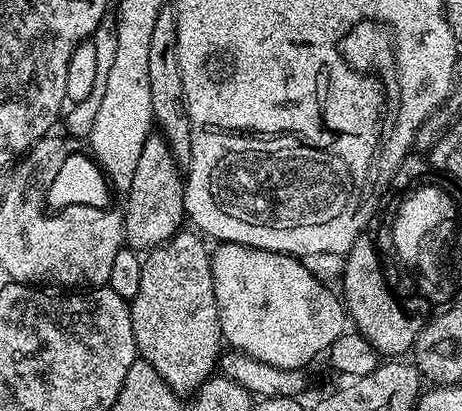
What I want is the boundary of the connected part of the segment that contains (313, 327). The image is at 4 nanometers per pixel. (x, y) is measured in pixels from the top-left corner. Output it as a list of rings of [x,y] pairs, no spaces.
[[[222,242],[210,254],[214,296],[220,313],[220,333],[231,349],[241,350],[254,360],[274,364],[274,368],[300,370],[315,354],[323,355],[346,333],[350,319],[344,303],[336,298],[303,266],[299,257],[278,254],[275,250],[255,250],[237,242]]]

